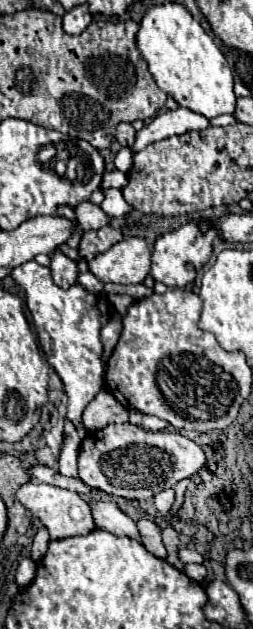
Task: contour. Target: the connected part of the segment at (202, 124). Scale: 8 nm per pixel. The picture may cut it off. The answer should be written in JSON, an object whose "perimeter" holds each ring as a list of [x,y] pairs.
{"perimeter":[[[176,108],[176,110],[166,110],[164,114],[158,114],[148,126],[144,126],[138,134],[136,134],[136,142],[130,148],[132,152],[140,152],[142,148],[146,148],[152,142],[170,138],[174,134],[186,134],[192,130],[204,130],[208,128],[210,122],[196,114],[190,112],[188,108]]]}

